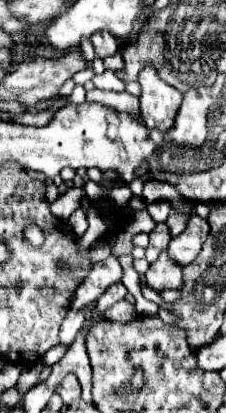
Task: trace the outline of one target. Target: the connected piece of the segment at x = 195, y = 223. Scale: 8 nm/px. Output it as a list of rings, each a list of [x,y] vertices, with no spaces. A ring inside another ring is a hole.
[[[193,212],[187,220],[185,230],[169,242],[169,256],[177,260],[177,264],[181,266],[191,264],[201,252],[201,246],[207,240],[207,236],[209,236],[207,220],[203,220],[201,216]]]

